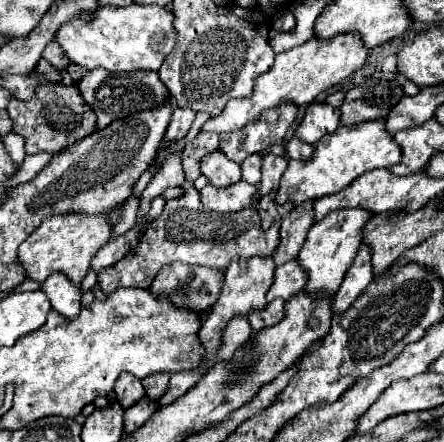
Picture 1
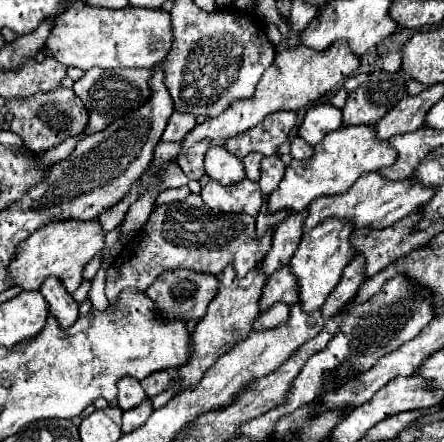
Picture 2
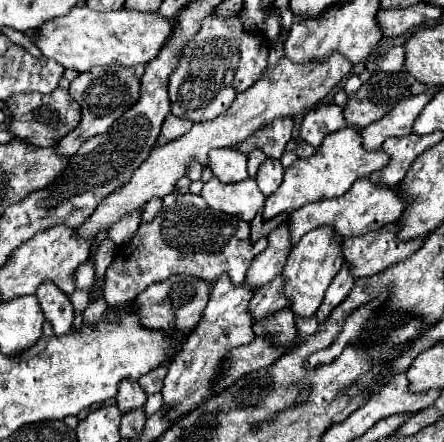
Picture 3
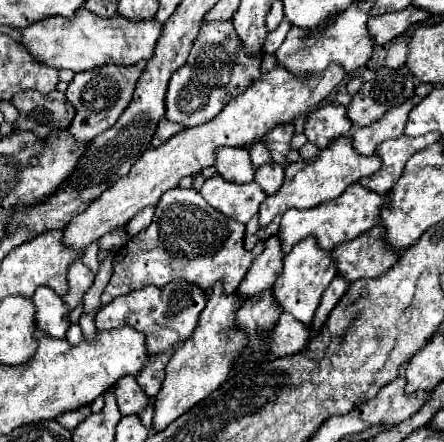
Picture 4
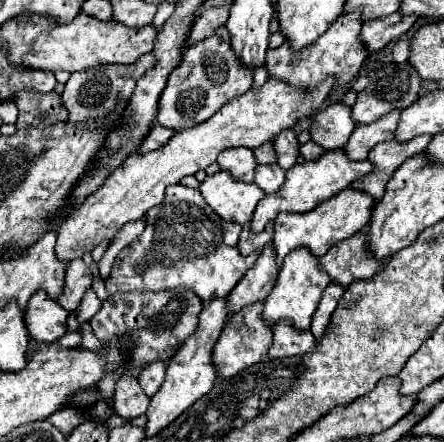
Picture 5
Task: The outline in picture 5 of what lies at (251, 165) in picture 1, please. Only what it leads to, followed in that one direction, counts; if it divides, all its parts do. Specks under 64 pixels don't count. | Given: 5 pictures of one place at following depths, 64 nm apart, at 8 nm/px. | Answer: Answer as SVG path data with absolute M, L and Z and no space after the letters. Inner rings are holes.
M272 142L270 144L262 144L260 148L254 148L252 152L254 152L258 164L274 164L276 162L276 154L274 154Z

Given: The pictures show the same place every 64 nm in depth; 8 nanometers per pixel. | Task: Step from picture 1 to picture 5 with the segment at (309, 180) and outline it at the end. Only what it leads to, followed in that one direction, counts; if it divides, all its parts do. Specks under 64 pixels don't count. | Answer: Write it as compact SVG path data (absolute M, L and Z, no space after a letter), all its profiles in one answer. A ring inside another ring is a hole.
M336 148L336 152L324 152L324 156L320 156L318 160L298 162L286 172L286 182L282 184L280 192L264 196L264 200L256 206L256 212L252 218L252 230L262 232L266 228L266 224L272 222L280 212L310 212L324 200L328 200L328 198L336 196L340 190L348 188L358 178L366 176L368 172L372 172L372 162L368 162L368 160L354 162L346 156L344 148Z

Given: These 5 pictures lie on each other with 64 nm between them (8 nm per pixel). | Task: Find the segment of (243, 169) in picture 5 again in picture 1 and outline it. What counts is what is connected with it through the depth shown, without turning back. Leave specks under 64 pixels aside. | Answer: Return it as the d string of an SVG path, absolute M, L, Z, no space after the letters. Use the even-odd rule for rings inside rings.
M220 150L204 156L200 160L200 174L208 178L208 182L216 188L226 188L242 180L240 164L228 160Z

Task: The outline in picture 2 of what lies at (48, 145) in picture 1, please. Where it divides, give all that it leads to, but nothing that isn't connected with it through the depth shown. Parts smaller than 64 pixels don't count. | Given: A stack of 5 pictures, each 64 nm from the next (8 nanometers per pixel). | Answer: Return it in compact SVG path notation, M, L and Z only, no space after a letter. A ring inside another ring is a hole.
M64 86L54 88L52 92L38 92L32 98L12 98L6 102L6 108L12 114L10 130L16 132L24 140L24 146L34 154L46 152L66 138L80 136L88 126L88 110L84 110L84 104L76 98L72 88Z

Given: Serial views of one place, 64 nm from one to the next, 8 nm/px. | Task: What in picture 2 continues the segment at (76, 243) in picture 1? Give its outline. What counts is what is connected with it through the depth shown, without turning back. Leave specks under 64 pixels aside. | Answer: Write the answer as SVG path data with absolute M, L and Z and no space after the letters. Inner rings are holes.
M52 220L32 232L16 248L16 256L10 264L10 276L16 286L24 290L40 290L46 276L58 276L68 292L74 292L82 284L82 270L92 256L104 248L104 230L98 220Z

